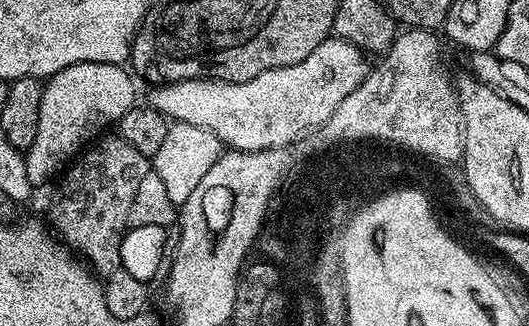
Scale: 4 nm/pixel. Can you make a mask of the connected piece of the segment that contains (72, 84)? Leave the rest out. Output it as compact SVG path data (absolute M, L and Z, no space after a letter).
M78 62L47 77L42 106L38 110L38 132L34 134L34 142L26 150L24 157L26 178L30 178L33 186L40 186L47 180L55 181L61 169L89 141L99 137L107 124L115 125L119 122L122 114L129 112L137 103L137 81L133 73L129 69L128 73L126 69L127 67L106 62Z

